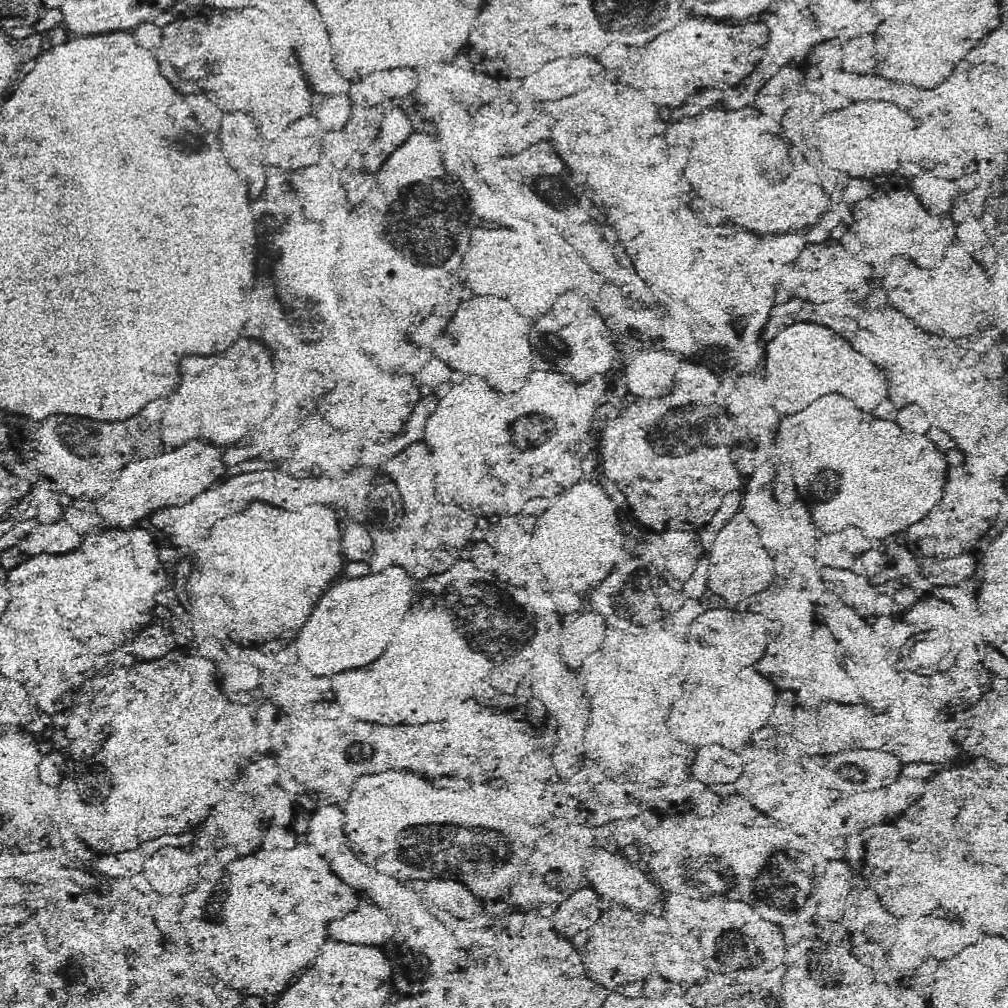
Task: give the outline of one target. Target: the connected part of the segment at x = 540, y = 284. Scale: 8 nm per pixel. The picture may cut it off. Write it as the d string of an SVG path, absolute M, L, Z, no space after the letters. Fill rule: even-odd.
M502 226L486 229L476 227L471 231L472 244L464 256L461 271L466 286L476 296L494 296L514 304L514 308L530 320L546 314L552 308L556 296L570 290L566 276L558 270L556 264L548 260L544 248L538 242L524 240L514 230Z

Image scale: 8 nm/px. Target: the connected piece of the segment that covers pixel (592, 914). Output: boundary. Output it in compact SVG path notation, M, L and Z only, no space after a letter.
M592 888L578 890L574 896L566 898L554 914L554 928L564 936L574 936L578 932L588 932L600 914L598 894Z

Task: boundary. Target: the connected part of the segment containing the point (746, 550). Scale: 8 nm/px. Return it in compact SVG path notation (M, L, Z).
M740 512L738 516L734 516L718 534L712 550L710 550L712 558L712 568L708 574L708 588L720 596L722 600L726 600L728 604L736 604L740 600L746 600L758 592L768 590L772 578L774 578L774 570L772 570L772 560L766 556L758 530L756 526L748 520L748 516L744 512Z

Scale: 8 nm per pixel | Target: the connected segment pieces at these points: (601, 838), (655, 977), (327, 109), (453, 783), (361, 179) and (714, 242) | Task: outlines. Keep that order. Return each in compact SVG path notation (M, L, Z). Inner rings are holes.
M612 824L594 828L594 842L596 842L596 846L604 846L610 836L612 836Z
M650 968L644 980L644 998L658 998L664 994L664 990L666 990L666 980L654 968Z
M332 96L318 108L318 124L324 132L344 130L352 114L352 104L344 96Z
M438 776L434 780L430 780L430 786L436 790L450 790L450 792L464 792L468 788L468 784L460 778L452 778L452 776Z
M362 170L362 172L352 174L352 176L350 176L350 180L344 184L346 200L348 200L352 206L360 204L360 202L364 200L366 192L374 186L374 180L376 180L376 176L368 174L368 172L364 172L364 170Z
M602 84L568 96L566 100L548 102L546 112L554 116L550 146L558 152L566 168L574 174L584 174L588 198L606 216L624 250L638 250L632 258L634 270L638 270L640 278L650 284L652 290L658 290L658 300L666 300L662 310L700 328L700 336L710 340L710 344L726 344L730 352L738 352L740 370L752 372L762 360L758 342L768 312L774 306L780 280L780 266L764 238L732 226L702 226L698 222L694 212L680 198L678 172L660 172L668 160L668 124L660 120L656 106L644 92L624 84Z

